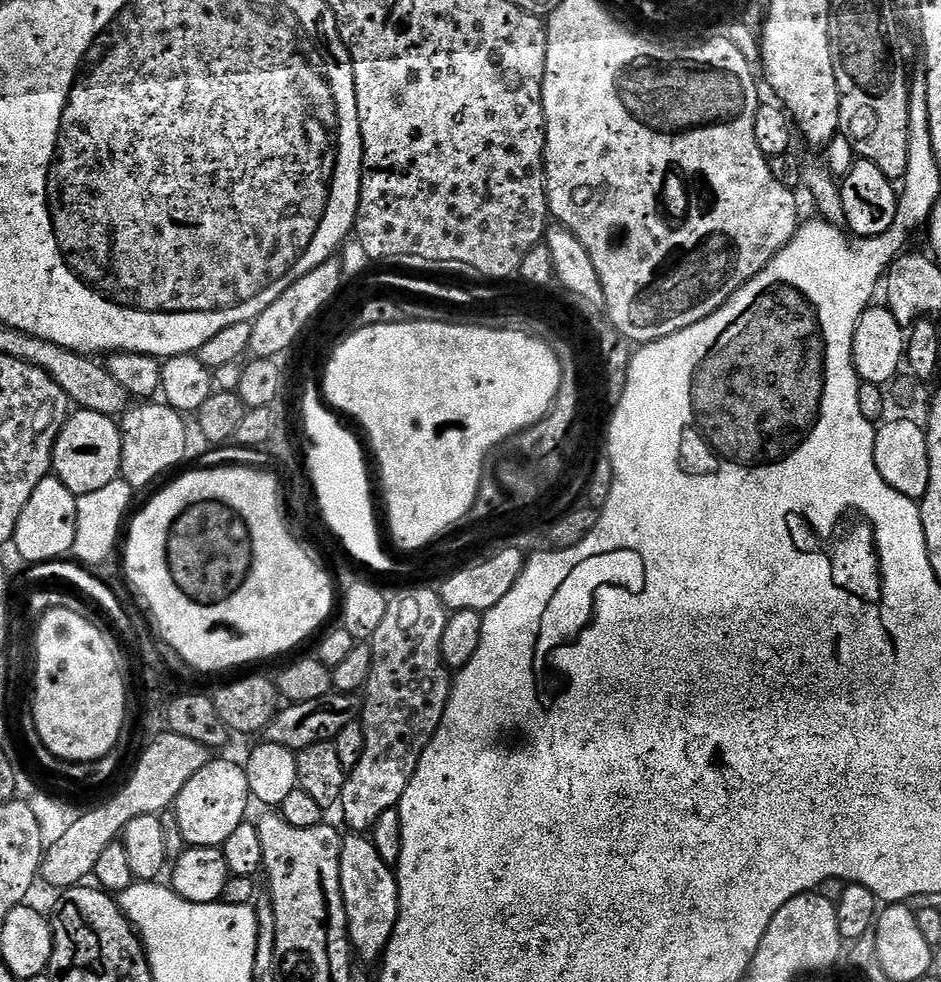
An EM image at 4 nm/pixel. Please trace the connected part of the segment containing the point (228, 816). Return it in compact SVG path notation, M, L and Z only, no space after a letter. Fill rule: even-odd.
M209 759L208 764L202 766L202 770L198 770L198 774L194 774L190 782L186 782L186 786L182 786L174 805L185 845L194 848L220 848L226 838L230 838L230 834L234 834L234 830L245 823L247 816L244 815L248 812L248 804L250 805L250 793L243 767L232 760Z

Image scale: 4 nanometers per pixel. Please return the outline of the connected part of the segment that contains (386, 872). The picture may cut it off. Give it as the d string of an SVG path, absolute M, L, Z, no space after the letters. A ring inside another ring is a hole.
M348 834L342 840L342 902L348 919L348 942L365 965L372 966L383 957L386 946L394 934L400 913L400 884L394 868L379 857L375 843L364 834Z

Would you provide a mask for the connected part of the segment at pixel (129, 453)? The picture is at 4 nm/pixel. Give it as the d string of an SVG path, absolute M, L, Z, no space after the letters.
M144 402L141 408L133 407L124 413L119 421L120 437L122 438L122 466L120 475L133 490L140 490L147 484L152 484L163 472L176 468L184 460L188 452L188 428L184 425L185 417L173 410L167 402Z

